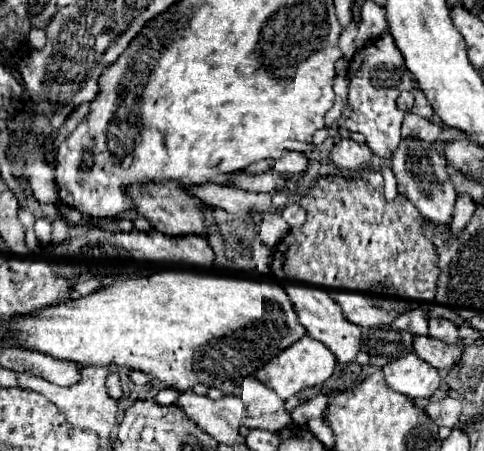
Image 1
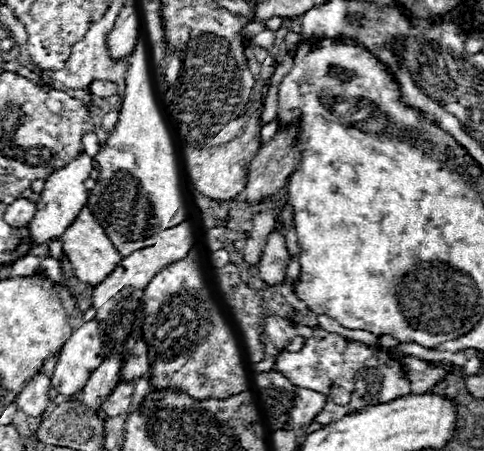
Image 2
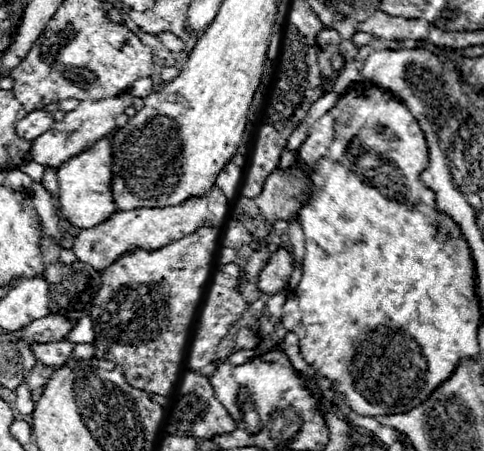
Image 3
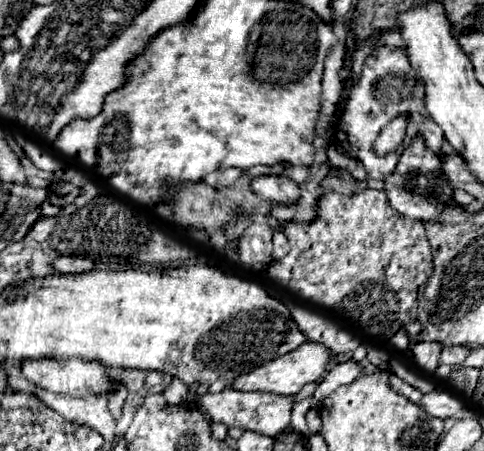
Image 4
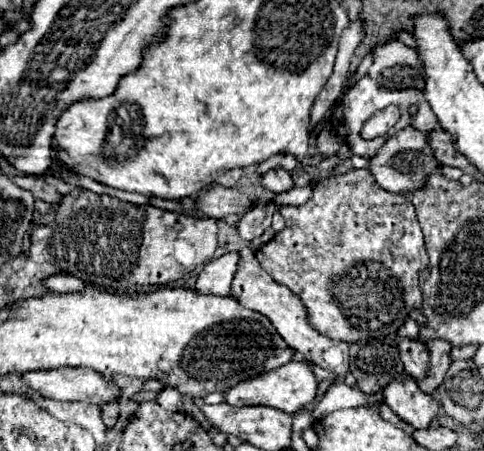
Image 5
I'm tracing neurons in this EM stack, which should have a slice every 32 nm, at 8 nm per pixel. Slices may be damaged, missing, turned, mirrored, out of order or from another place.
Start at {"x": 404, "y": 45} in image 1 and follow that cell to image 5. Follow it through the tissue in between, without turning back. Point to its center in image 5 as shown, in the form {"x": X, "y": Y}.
{"x": 481, "y": 129}

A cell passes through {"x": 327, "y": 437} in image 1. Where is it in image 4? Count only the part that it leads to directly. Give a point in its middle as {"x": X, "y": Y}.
{"x": 315, "y": 419}

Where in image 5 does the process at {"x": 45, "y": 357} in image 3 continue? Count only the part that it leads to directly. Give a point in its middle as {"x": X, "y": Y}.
{"x": 440, "y": 352}

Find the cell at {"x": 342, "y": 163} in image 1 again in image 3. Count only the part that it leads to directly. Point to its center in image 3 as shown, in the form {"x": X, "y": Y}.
{"x": 244, "y": 339}

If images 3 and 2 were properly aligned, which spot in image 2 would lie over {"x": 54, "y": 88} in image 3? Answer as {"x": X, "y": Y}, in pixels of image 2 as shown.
{"x": 21, "y": 173}

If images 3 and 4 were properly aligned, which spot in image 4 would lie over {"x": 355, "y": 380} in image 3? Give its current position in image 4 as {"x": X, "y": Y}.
{"x": 309, "y": 64}

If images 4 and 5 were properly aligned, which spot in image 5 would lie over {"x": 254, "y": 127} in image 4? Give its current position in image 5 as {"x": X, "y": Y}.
{"x": 260, "y": 117}

